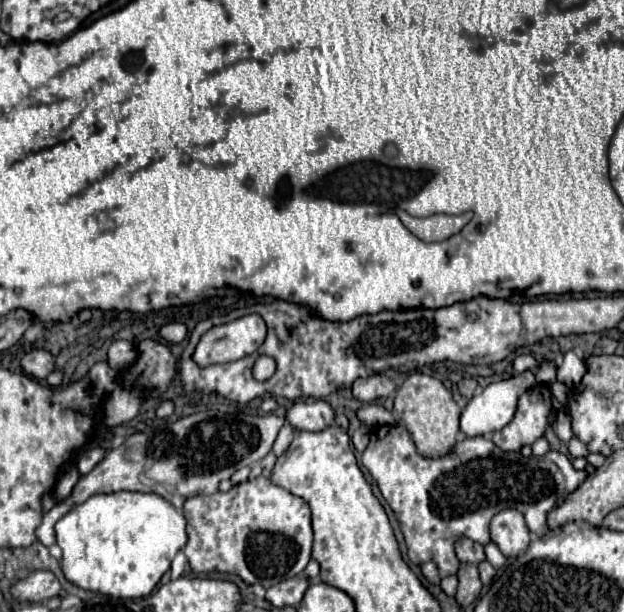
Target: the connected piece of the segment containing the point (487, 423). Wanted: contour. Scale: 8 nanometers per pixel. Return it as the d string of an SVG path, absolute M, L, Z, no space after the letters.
M523 371L523 373L517 373L509 379L503 379L503 381L497 381L497 383L489 383L485 389L477 391L471 401L467 403L467 407L463 409L461 413L461 431L467 435L467 437L477 437L477 435L491 435L499 429L503 429L515 415L515 409L517 409L517 399L523 391L527 391L527 387L531 387L535 383L535 375L531 371Z

